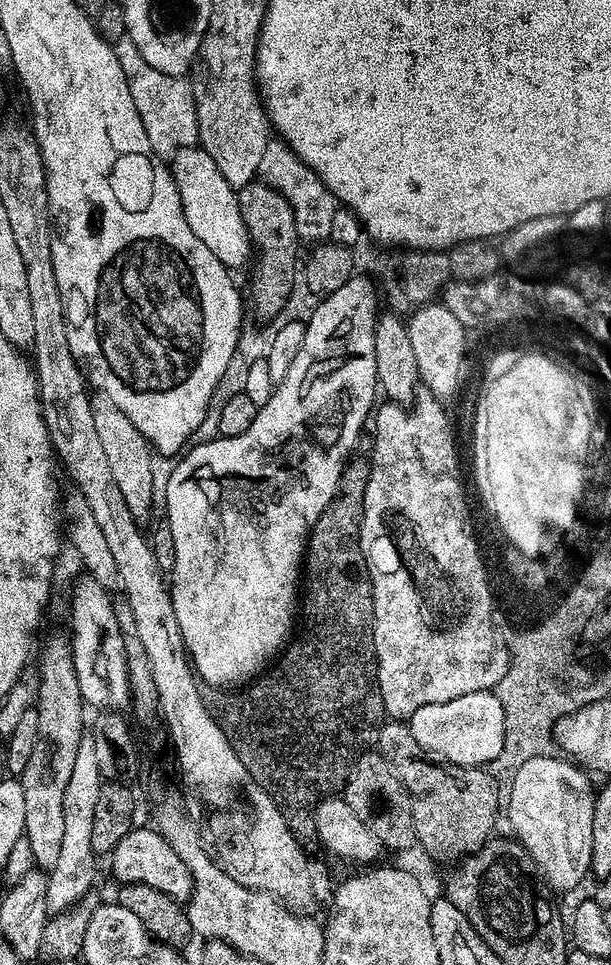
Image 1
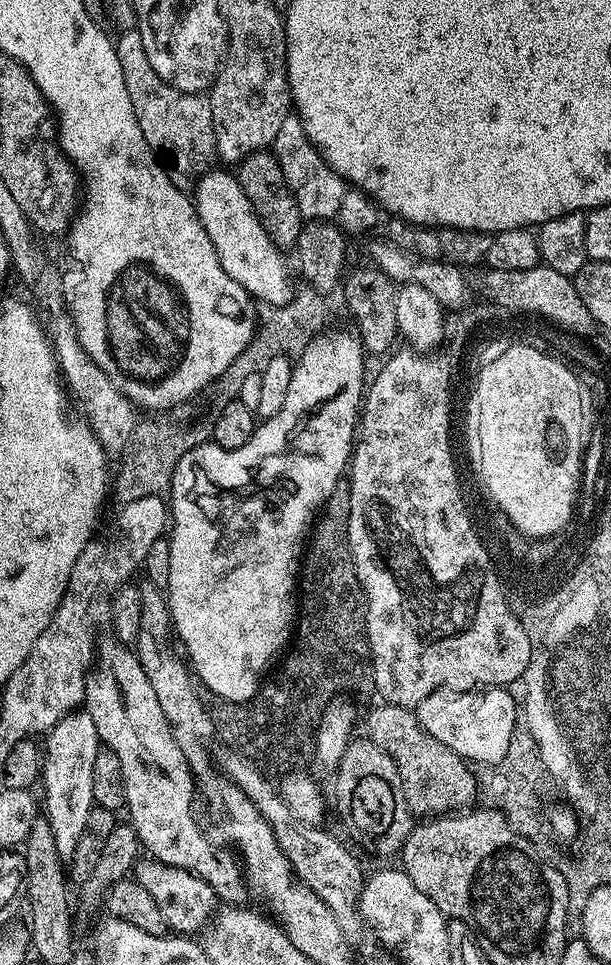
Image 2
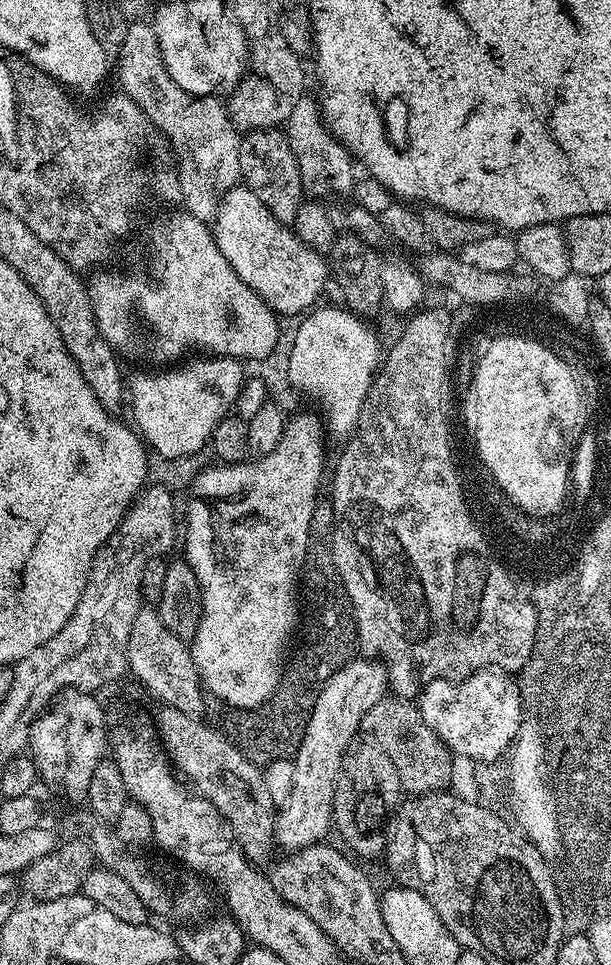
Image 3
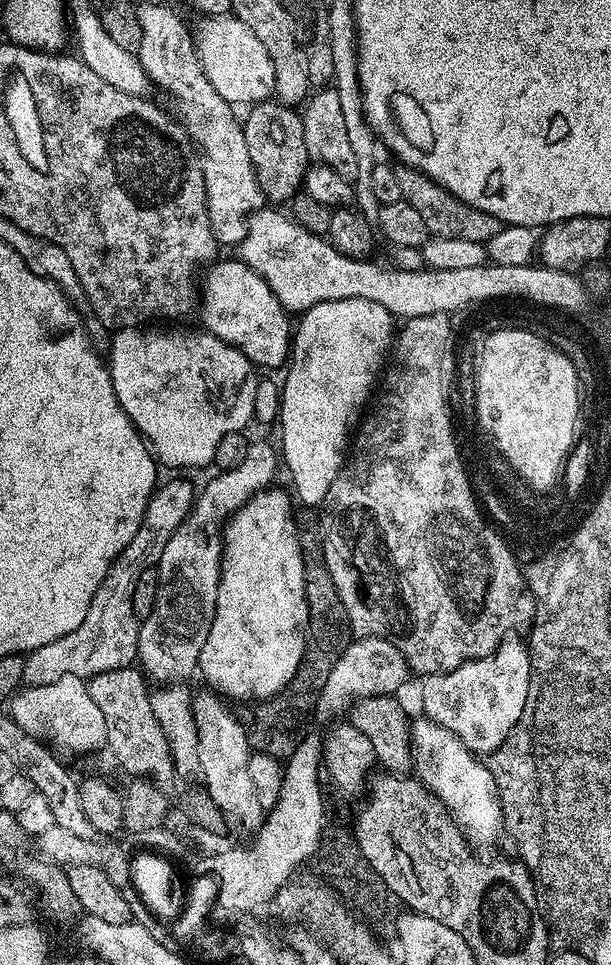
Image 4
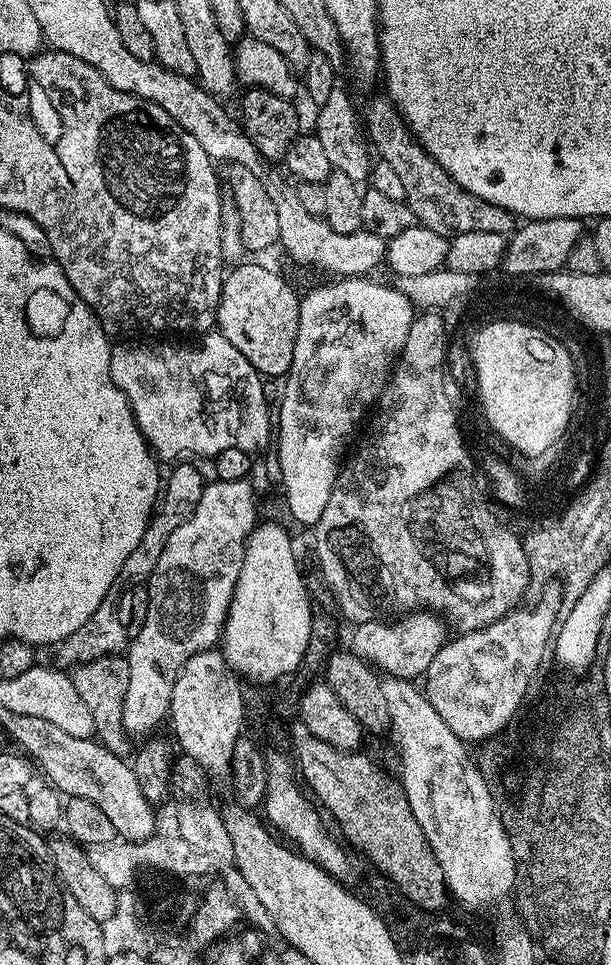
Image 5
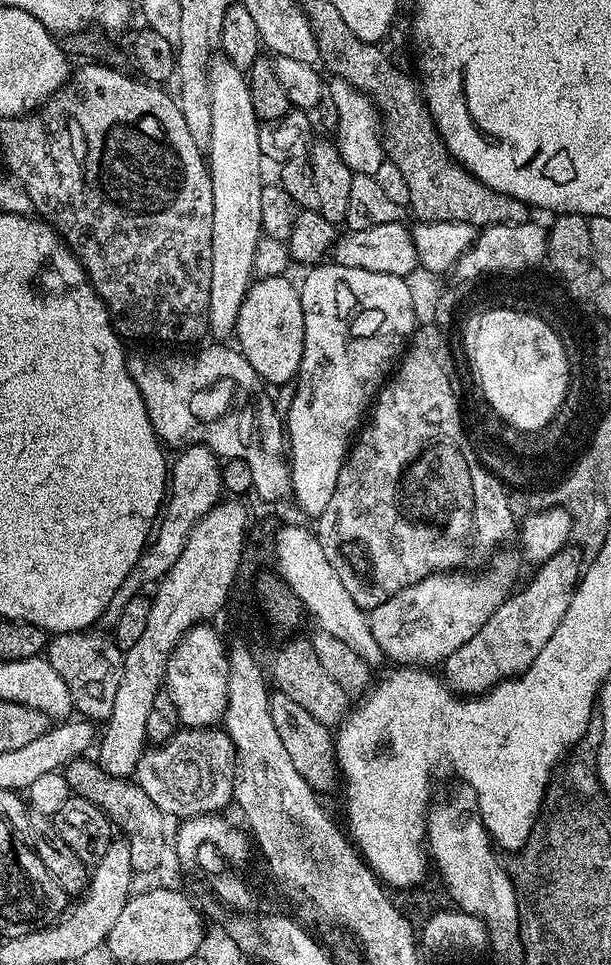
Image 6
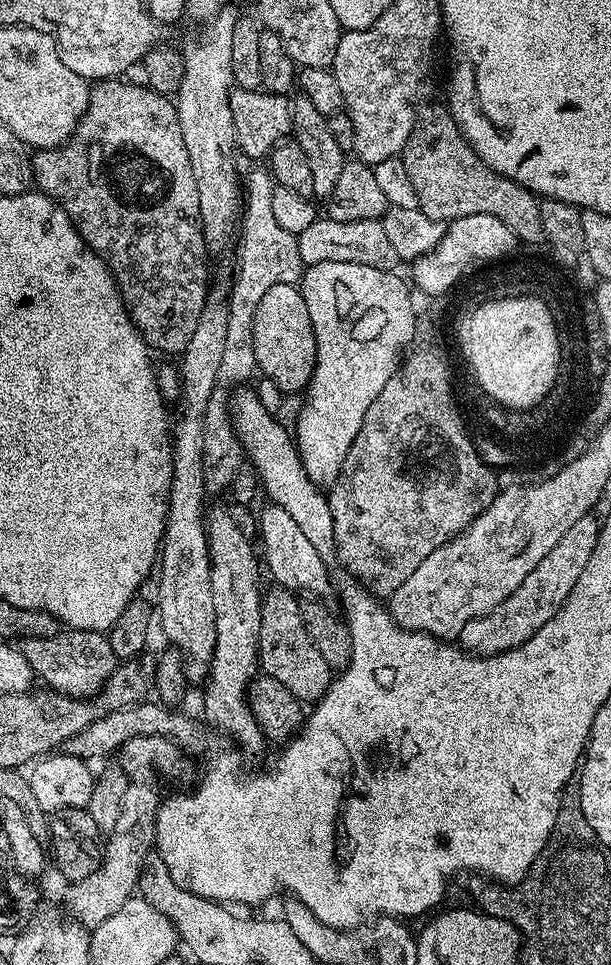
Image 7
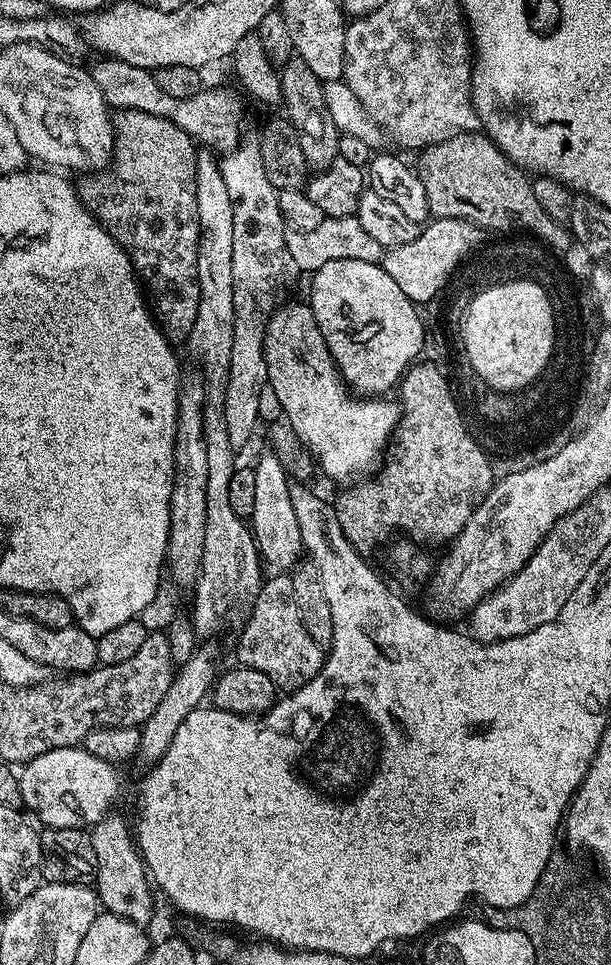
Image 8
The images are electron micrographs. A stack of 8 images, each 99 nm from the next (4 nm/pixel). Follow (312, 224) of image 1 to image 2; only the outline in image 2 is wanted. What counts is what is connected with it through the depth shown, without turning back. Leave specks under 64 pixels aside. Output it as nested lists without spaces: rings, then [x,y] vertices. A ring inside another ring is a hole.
[[[285,115],[282,126],[278,126],[278,134],[274,134],[270,151],[275,156],[278,166],[282,166],[282,174],[290,190],[296,195],[296,204],[300,207],[301,217],[308,222],[335,221],[338,206],[342,206],[346,182],[324,161],[322,154],[312,145],[299,116]]]

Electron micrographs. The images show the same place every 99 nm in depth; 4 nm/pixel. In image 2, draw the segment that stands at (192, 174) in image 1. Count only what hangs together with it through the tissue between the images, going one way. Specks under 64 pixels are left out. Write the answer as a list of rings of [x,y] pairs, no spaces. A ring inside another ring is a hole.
[[[209,170],[195,181],[196,213],[222,262],[222,270],[245,288],[249,296],[265,304],[287,304],[293,298],[294,284],[288,281],[285,253],[266,234],[250,198],[242,190],[239,179],[228,172]]]

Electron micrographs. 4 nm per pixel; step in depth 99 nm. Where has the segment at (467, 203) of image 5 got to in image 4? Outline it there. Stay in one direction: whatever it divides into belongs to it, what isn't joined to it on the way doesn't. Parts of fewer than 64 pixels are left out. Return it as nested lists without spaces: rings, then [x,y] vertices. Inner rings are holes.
[[[400,166],[396,168],[398,183],[402,189],[402,200],[405,200],[426,222],[429,233],[433,237],[462,238],[466,242],[478,242],[487,245],[494,234],[498,234],[506,226],[494,214],[486,214],[486,210],[478,210],[466,202],[462,202],[450,190],[446,190],[438,182],[434,182],[426,174],[422,174],[416,168]]]

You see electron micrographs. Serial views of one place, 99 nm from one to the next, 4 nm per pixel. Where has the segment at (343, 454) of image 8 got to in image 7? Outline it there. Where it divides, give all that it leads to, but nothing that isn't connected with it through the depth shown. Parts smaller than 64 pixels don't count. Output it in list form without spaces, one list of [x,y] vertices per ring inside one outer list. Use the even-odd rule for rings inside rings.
[[[296,284],[270,286],[254,313],[254,358],[259,375],[265,376],[280,392],[303,393],[316,365],[316,339],[306,310],[304,296]]]

